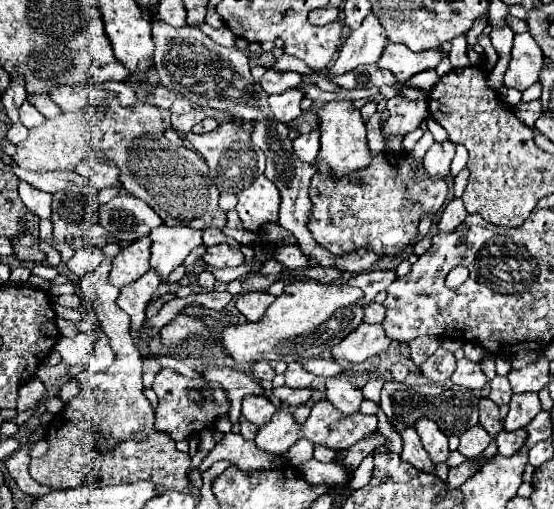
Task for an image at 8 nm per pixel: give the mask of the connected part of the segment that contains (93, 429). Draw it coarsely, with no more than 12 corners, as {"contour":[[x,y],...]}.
{"contour":[[81,278],[117,354],[77,375],[29,472],[53,490],[189,486],[191,458],[157,434],[141,352],[107,280]]}

